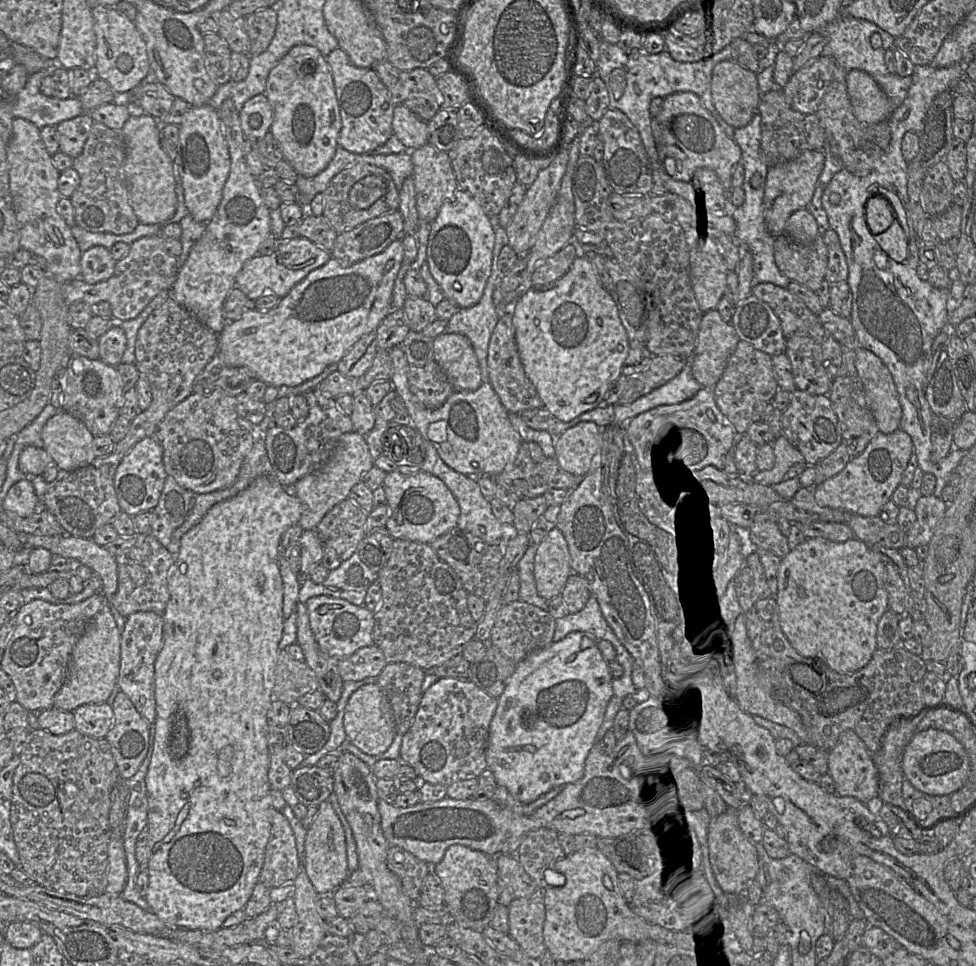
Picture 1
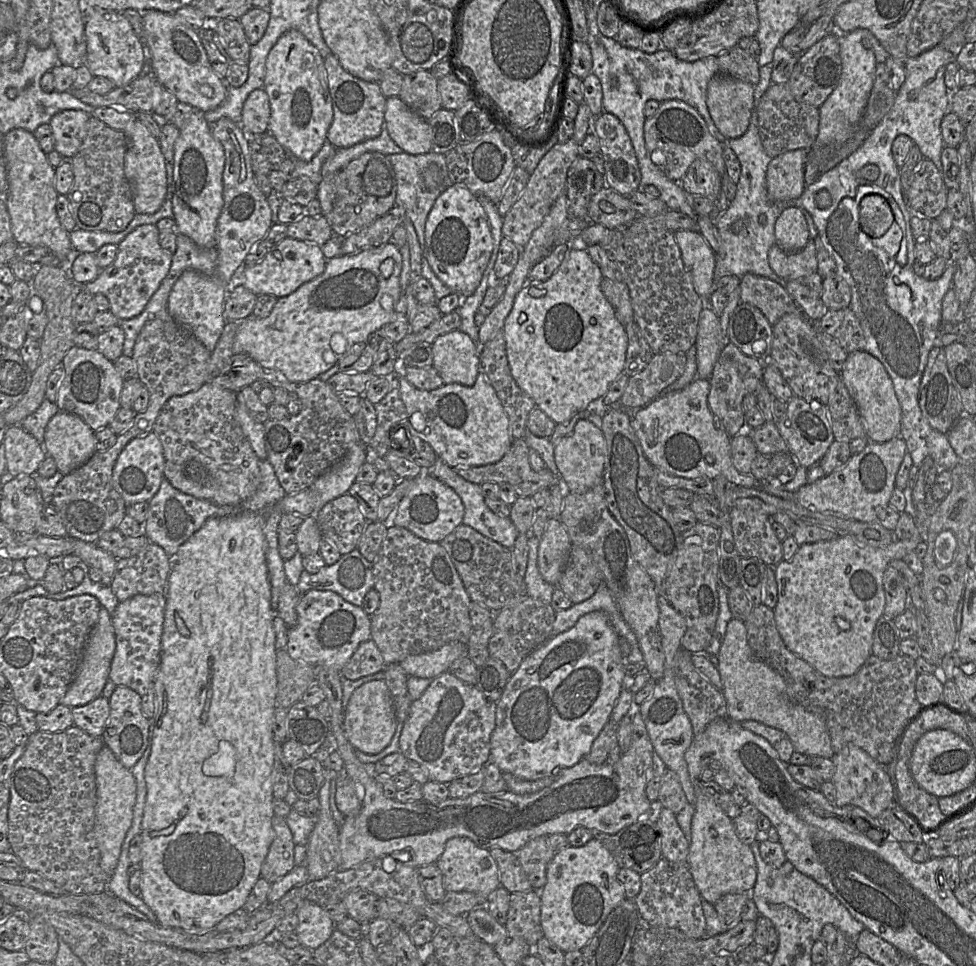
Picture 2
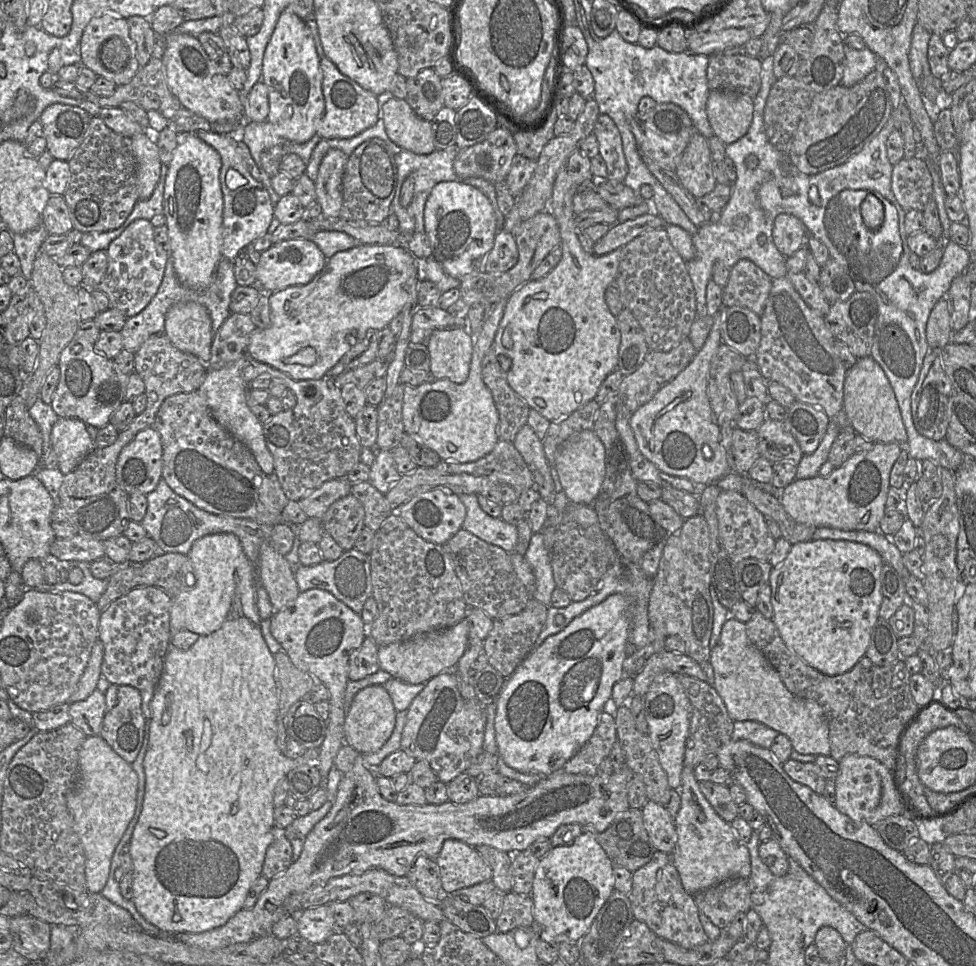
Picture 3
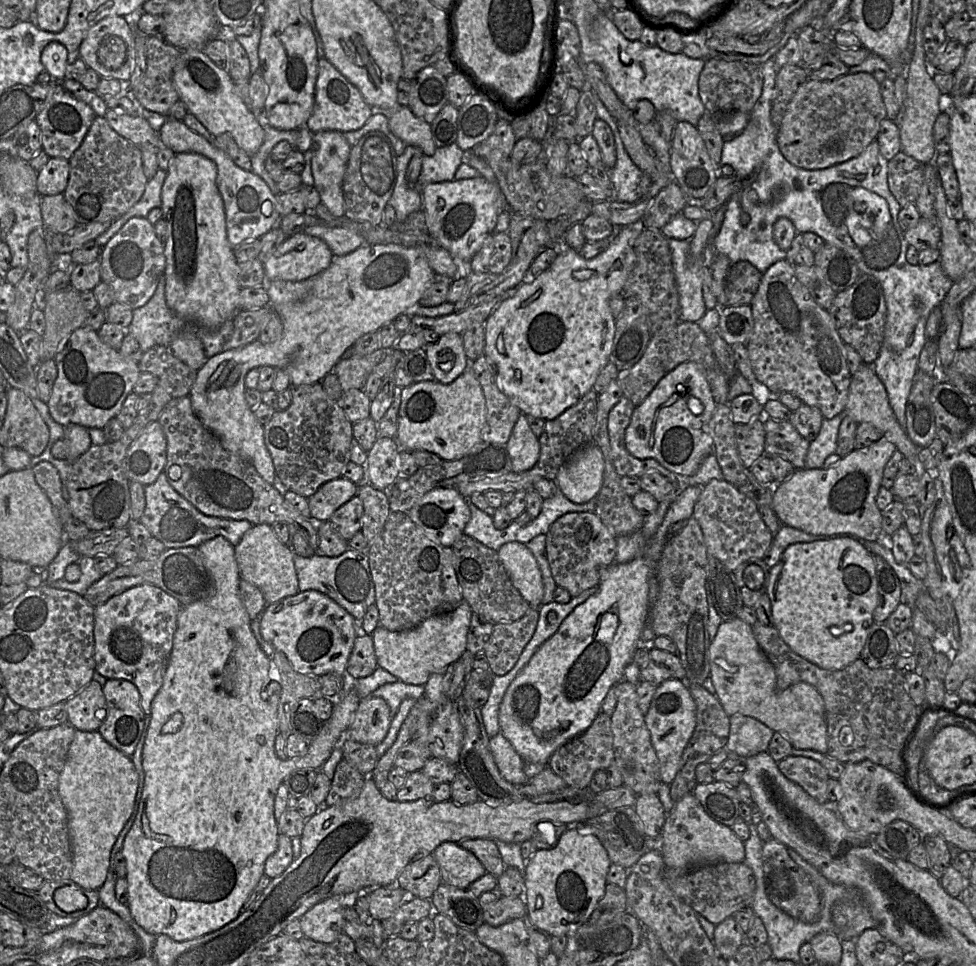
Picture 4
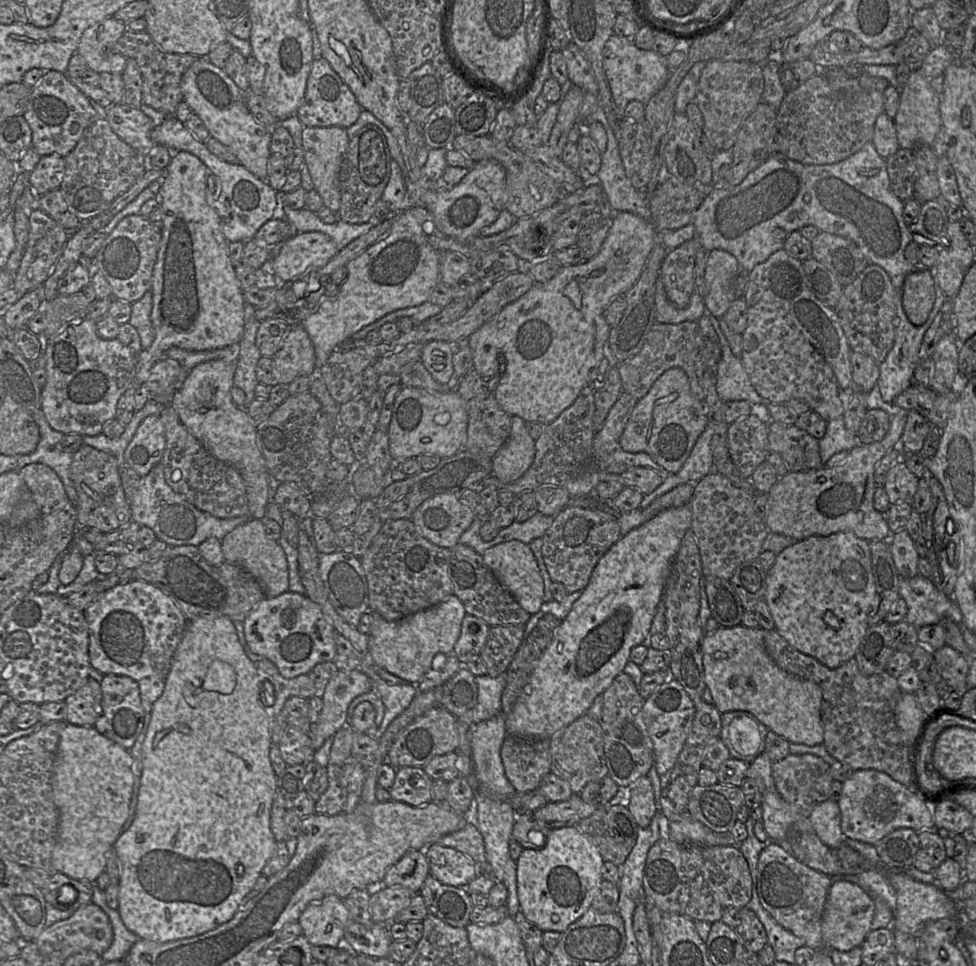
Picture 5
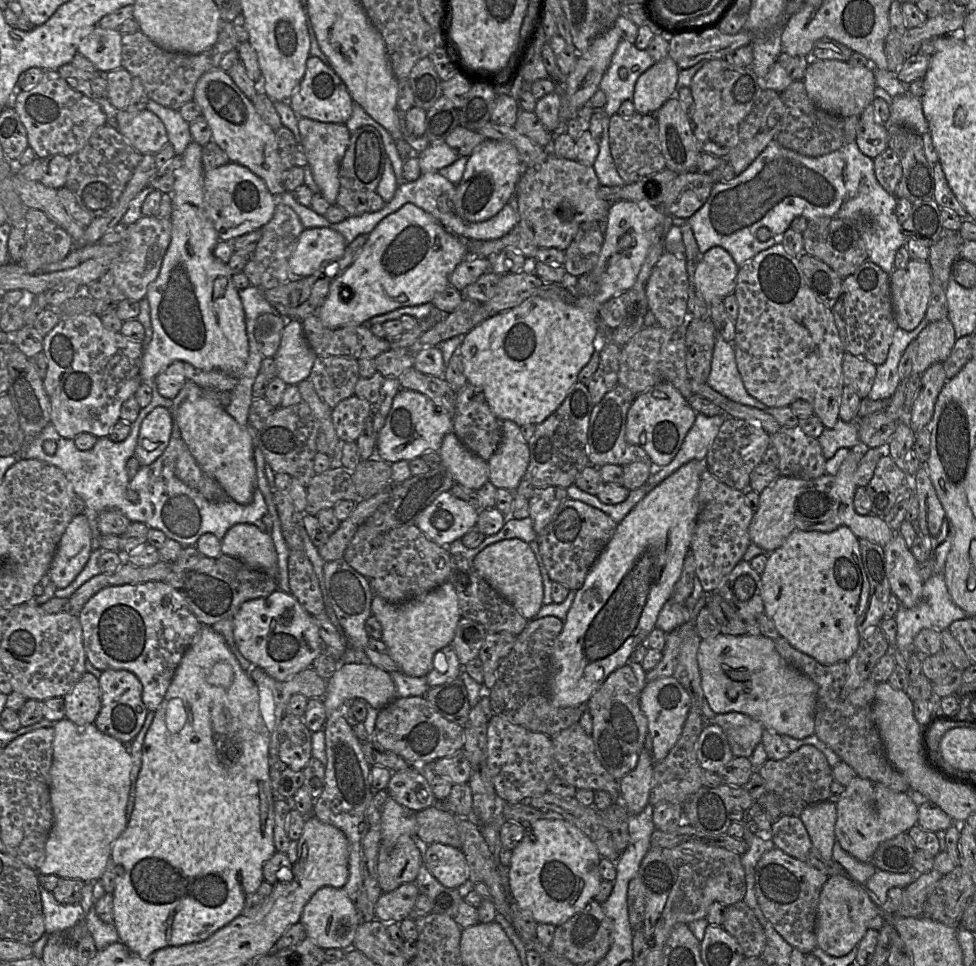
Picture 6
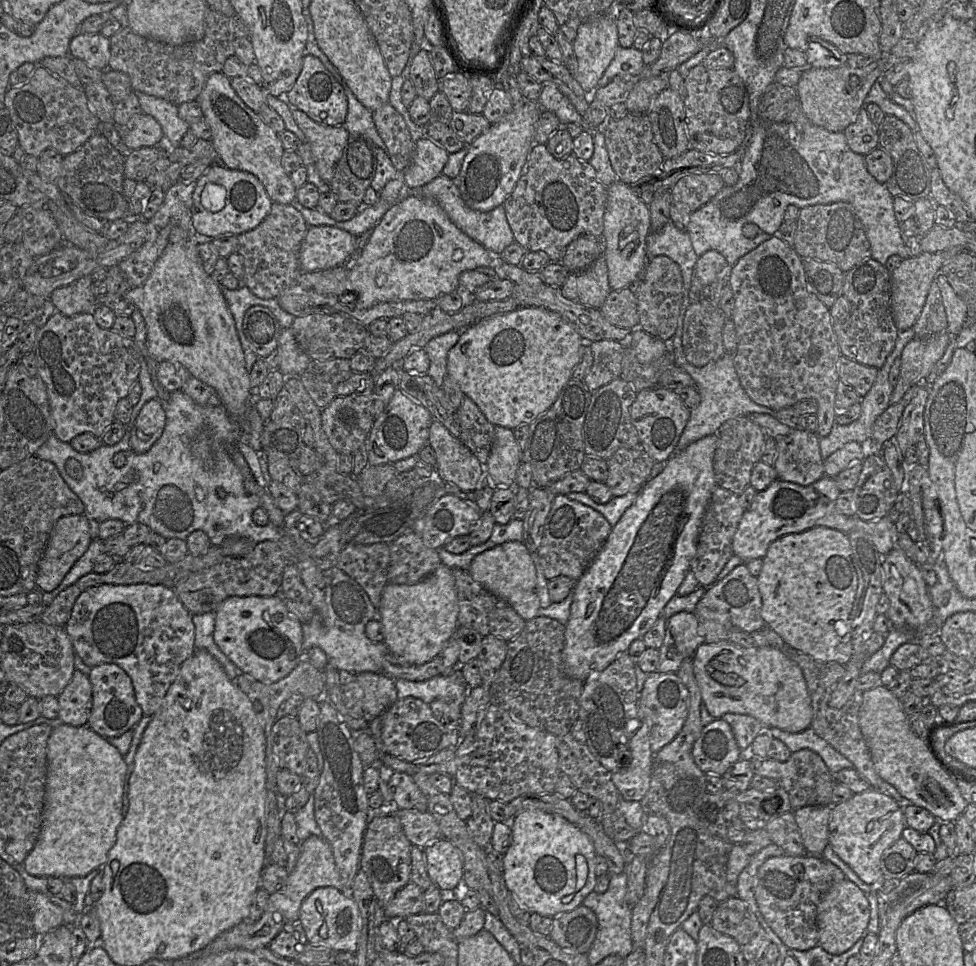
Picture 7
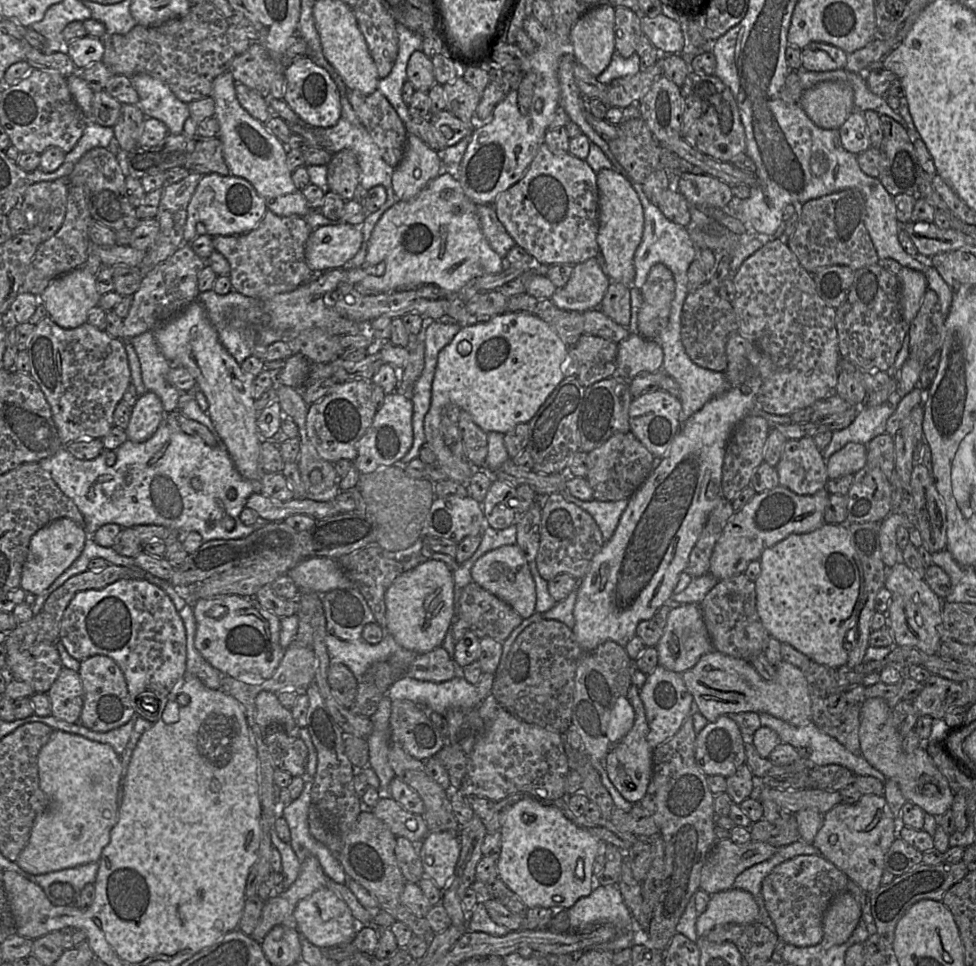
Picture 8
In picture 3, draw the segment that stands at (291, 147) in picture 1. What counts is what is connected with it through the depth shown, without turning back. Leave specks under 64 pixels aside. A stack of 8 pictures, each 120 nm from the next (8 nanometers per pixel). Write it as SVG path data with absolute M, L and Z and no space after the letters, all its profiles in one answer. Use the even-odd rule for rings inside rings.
M284 9L264 52L261 79L268 91L267 120L279 136L305 143L316 134L325 114L322 80L320 58L311 30L291 9Z

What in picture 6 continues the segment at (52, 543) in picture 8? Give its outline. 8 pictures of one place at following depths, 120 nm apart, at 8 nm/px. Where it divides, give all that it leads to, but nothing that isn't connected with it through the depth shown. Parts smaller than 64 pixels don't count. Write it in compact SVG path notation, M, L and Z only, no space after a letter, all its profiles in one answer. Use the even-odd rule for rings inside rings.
M84 514L75 516L66 527L48 574L59 589L70 585L87 563L91 548L91 531Z

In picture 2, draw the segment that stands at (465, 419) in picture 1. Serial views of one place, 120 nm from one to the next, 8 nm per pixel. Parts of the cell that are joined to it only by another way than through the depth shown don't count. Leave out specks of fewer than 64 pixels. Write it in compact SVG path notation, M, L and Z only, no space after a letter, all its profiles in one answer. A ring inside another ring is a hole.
M482 370L471 387L451 383L427 391L414 387L405 375L399 375L398 381L407 418L418 431L417 436L429 443L437 457L449 467L493 464L500 461L509 450L513 439L509 433L507 414Z

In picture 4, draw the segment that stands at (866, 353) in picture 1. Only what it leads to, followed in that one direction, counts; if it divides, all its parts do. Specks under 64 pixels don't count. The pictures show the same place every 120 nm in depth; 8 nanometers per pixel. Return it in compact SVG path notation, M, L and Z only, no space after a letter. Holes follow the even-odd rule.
M863 364L860 369L852 375L849 386L848 401L845 409L846 415L850 416L857 424L867 422L879 430L882 436L893 443L897 450L920 470L924 470L919 461L920 448L916 446L908 437L907 433L901 428L890 404L886 388L873 370L872 365Z

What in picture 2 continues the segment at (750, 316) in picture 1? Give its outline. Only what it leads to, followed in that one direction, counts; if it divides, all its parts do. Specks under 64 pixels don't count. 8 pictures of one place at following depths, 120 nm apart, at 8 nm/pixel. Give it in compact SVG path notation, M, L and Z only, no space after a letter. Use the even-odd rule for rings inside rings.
M740 302L734 309L727 328L727 341L743 354L769 361L773 339L773 325L755 306Z

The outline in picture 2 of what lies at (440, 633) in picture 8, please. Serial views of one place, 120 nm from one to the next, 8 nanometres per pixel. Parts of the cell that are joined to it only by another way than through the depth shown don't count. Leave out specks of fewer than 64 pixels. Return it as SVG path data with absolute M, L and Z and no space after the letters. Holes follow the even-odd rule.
M452 641L436 651L408 656L399 664L408 676L434 679L448 671L456 659L467 655L467 648L459 641Z

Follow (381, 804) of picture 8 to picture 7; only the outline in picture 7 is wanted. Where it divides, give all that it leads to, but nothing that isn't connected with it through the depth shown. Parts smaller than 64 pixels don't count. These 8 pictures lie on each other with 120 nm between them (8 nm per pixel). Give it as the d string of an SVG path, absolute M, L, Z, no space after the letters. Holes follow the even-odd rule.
M396 809L398 818L407 839L412 845L424 848L434 840L444 838L433 815L416 809Z

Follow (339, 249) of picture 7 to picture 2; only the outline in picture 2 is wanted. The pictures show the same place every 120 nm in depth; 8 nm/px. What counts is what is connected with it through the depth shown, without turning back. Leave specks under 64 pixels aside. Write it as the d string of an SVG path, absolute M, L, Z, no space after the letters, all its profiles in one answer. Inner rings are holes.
M288 237L270 248L262 261L253 266L243 267L239 274L239 282L255 295L268 294L280 298L293 293L302 284L321 275L325 270L326 262L321 247L316 243ZM274 250L282 255L280 260L274 257Z

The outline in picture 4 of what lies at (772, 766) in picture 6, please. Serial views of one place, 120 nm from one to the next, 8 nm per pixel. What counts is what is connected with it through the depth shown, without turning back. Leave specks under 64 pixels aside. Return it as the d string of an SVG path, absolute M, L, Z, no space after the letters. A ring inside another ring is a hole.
M789 755L778 762L777 766L787 779L801 786L818 803L828 801L827 782L830 777L818 761Z

